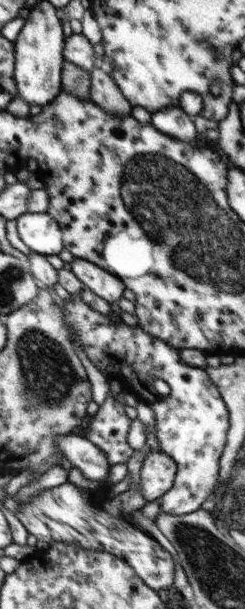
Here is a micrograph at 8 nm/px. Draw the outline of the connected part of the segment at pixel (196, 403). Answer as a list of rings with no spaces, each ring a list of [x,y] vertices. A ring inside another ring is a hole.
[[[71,294],[70,300],[65,300],[66,308],[63,311],[64,319],[74,329],[82,344],[82,349],[87,353],[92,363],[109,380],[120,381],[132,395],[130,400],[152,407],[156,425],[154,435],[158,441],[158,450],[172,458],[178,466],[173,486],[160,498],[160,510],[171,515],[185,515],[201,509],[206,499],[212,498],[213,490],[219,481],[220,456],[224,452],[229,430],[229,412],[218,392],[216,385],[210,380],[205,369],[190,367],[181,360],[181,355],[176,347],[150,335],[139,325],[128,326],[119,319],[112,318],[109,314],[94,311],[80,295]],[[161,379],[170,387],[168,395],[160,396],[154,381]]]

